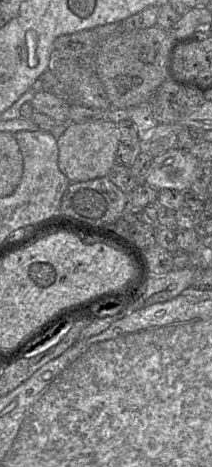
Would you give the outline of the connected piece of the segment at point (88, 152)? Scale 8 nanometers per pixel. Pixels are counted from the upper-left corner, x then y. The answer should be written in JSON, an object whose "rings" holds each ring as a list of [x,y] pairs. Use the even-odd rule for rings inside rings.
{"rings":[[[109,120],[69,123],[65,132],[57,139],[58,165],[70,183],[85,182],[107,177],[116,164],[120,145],[117,124]]]}

